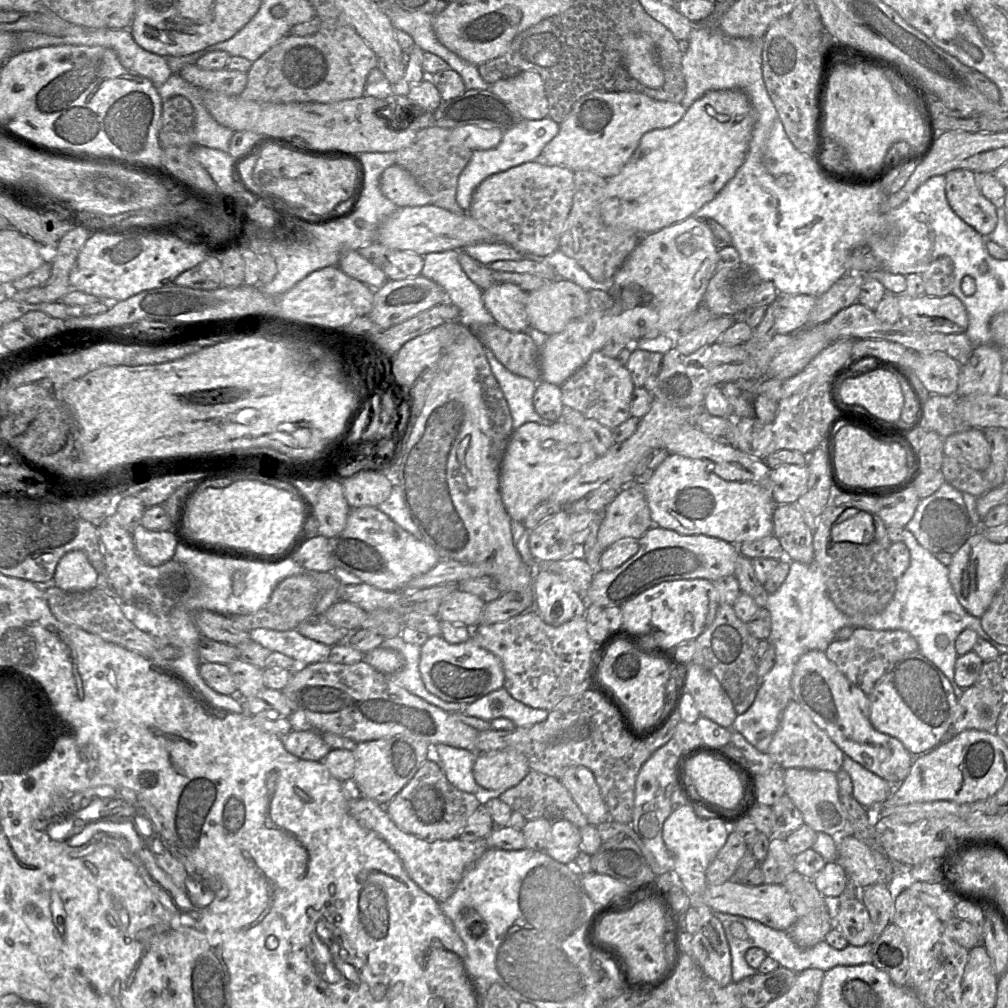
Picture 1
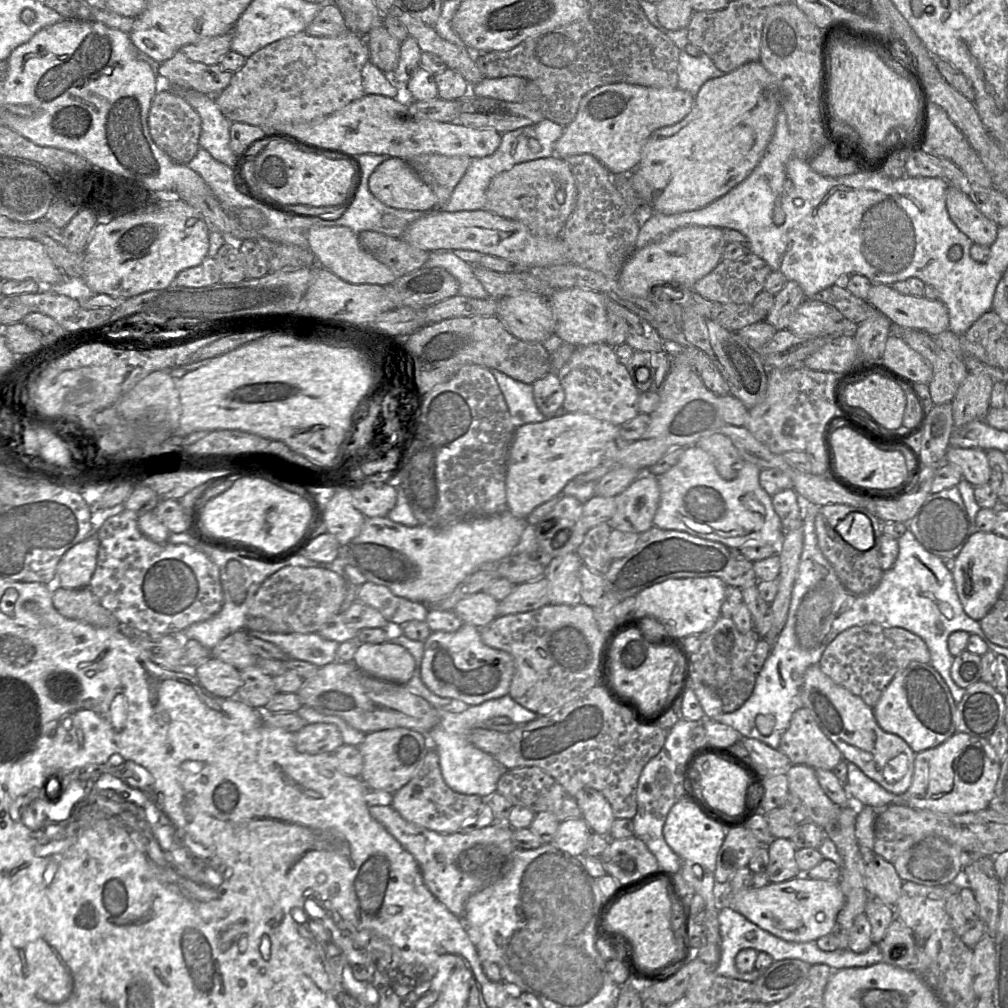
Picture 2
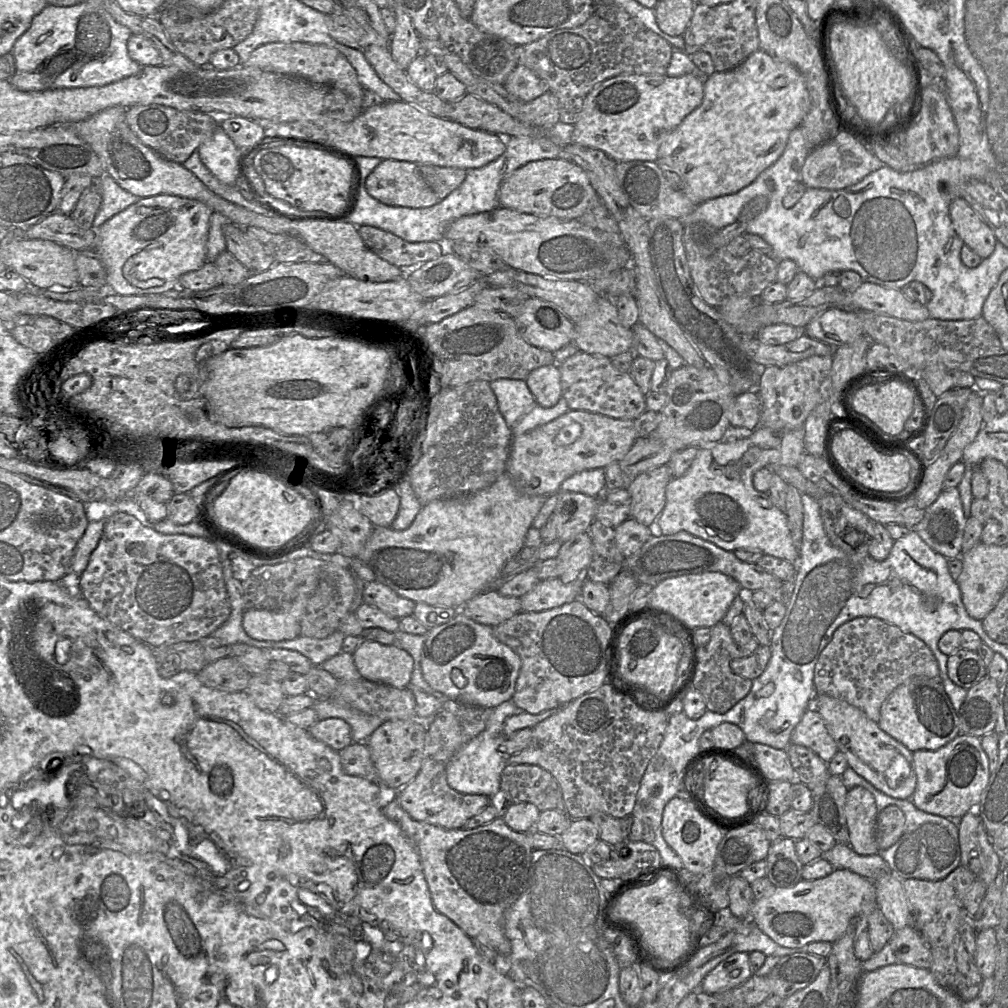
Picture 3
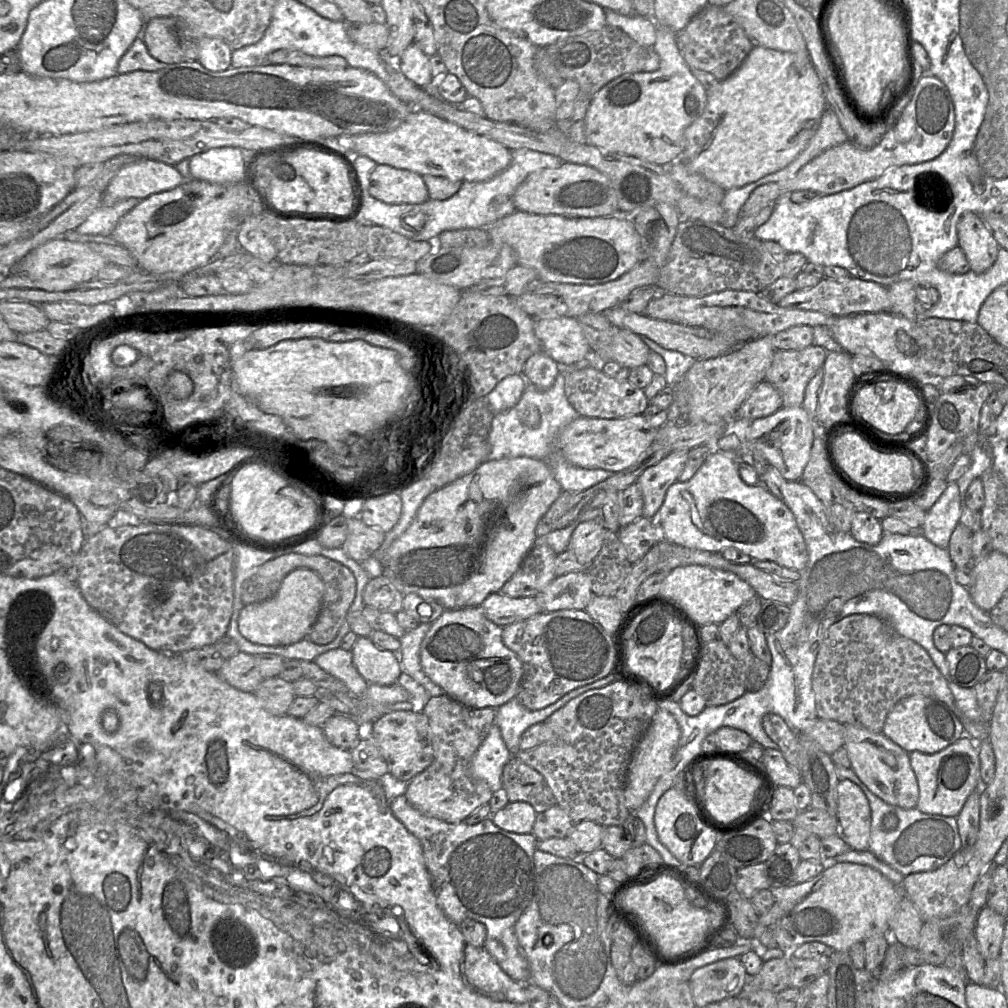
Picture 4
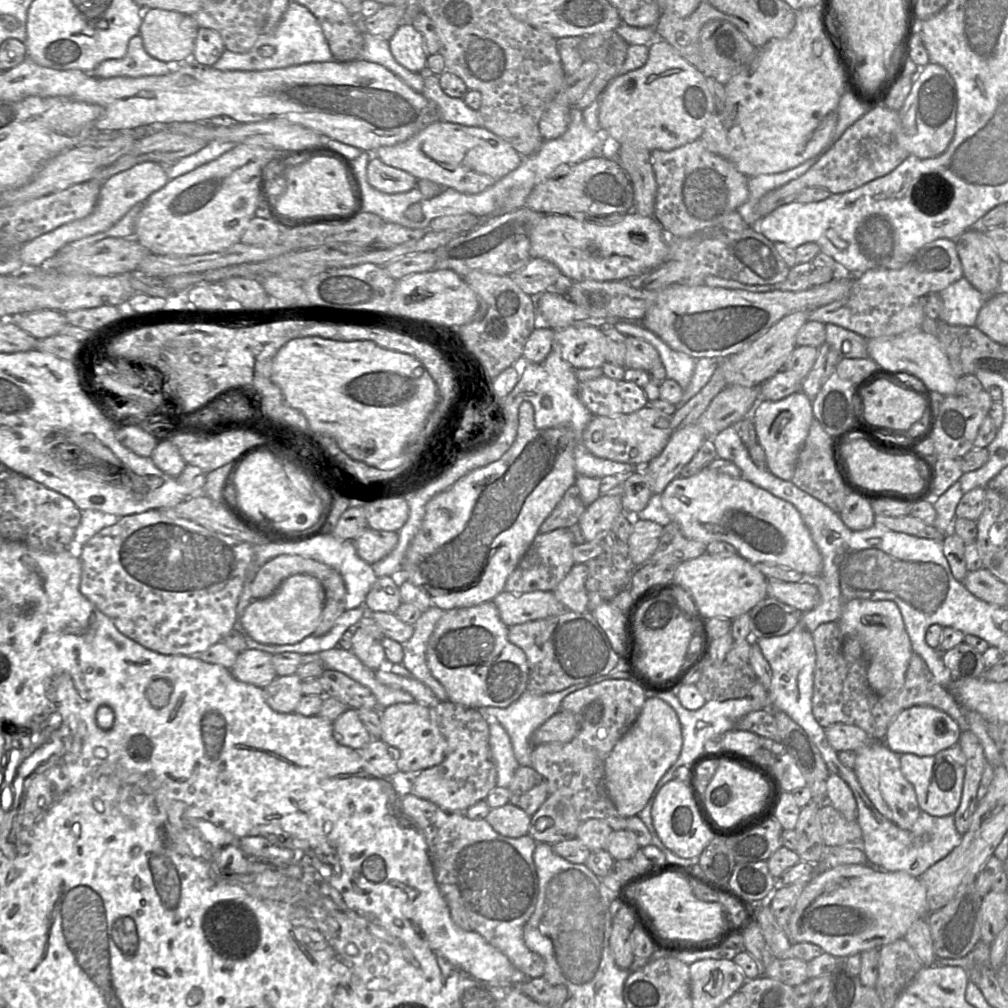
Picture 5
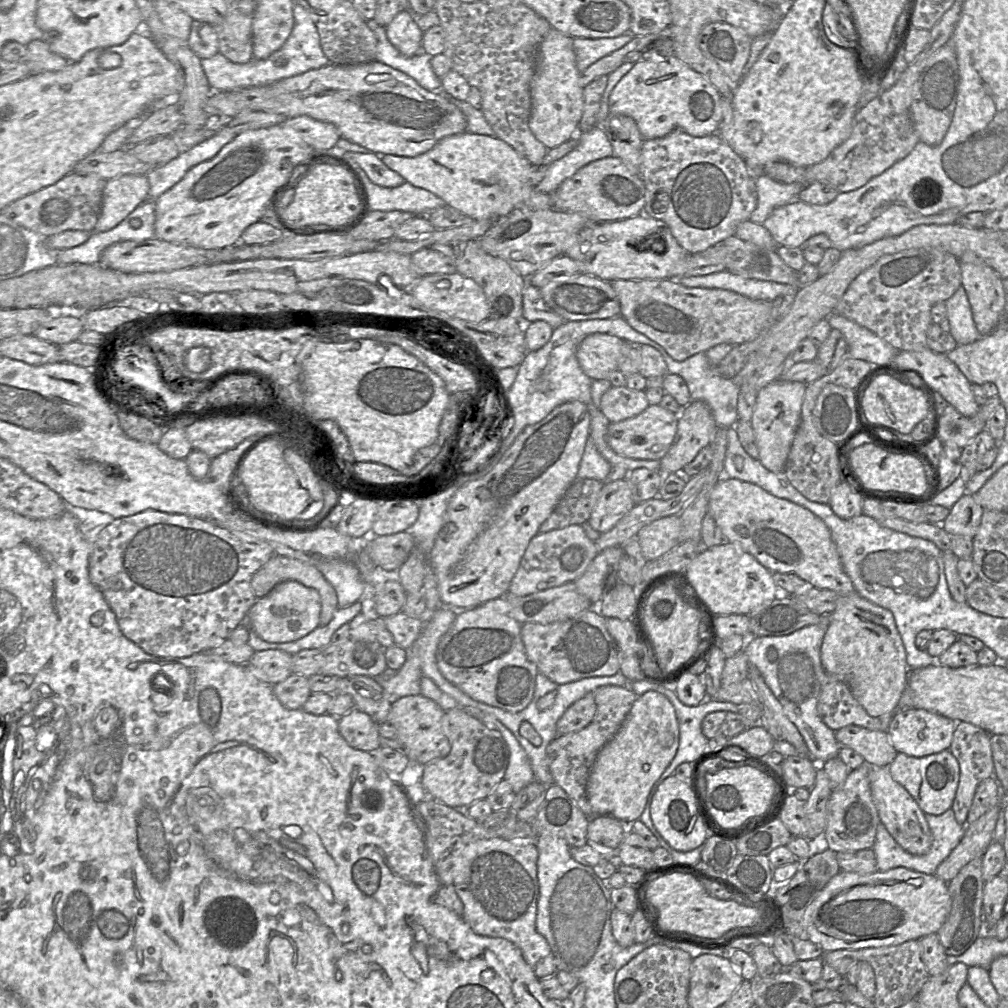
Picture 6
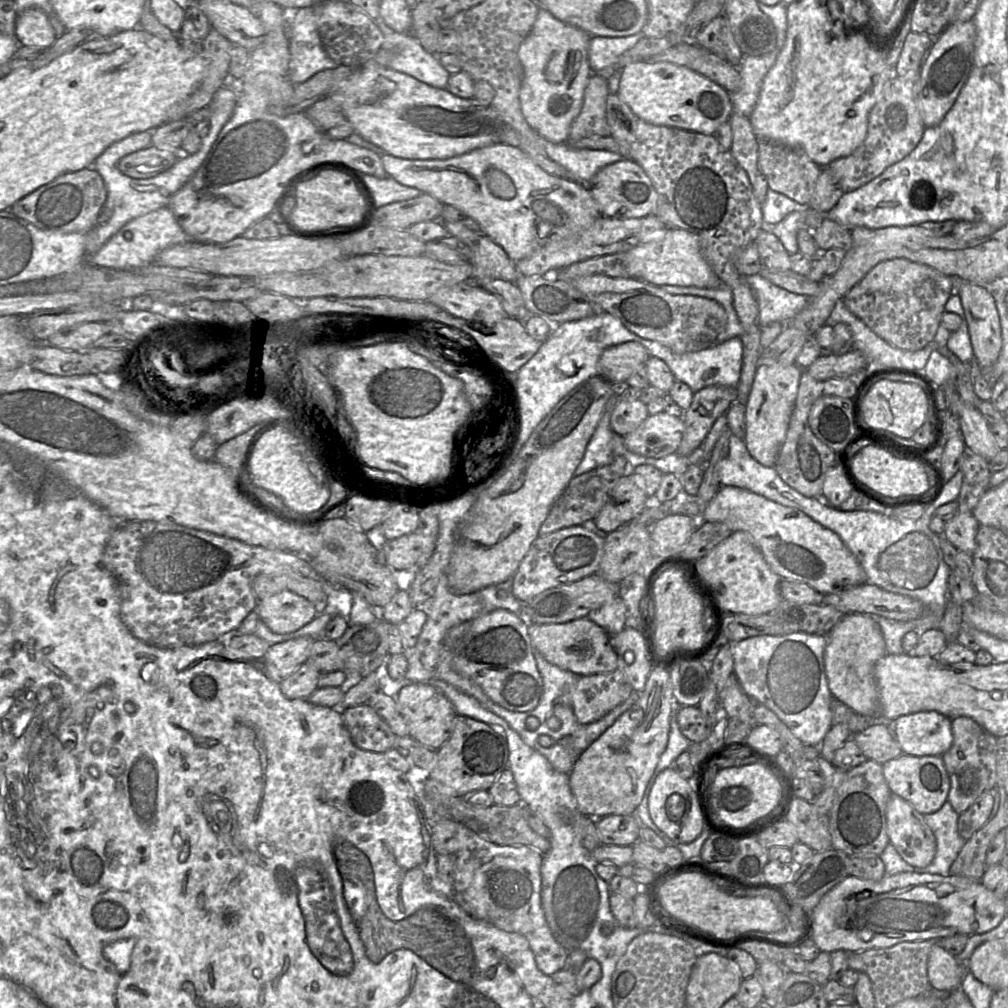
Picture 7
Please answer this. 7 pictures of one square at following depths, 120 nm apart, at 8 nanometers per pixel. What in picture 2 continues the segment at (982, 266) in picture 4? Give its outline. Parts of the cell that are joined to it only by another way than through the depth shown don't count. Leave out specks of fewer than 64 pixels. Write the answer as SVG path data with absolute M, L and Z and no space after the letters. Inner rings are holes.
M949 187L946 208L953 223L974 244L990 247L995 242L998 226L986 218L966 194Z

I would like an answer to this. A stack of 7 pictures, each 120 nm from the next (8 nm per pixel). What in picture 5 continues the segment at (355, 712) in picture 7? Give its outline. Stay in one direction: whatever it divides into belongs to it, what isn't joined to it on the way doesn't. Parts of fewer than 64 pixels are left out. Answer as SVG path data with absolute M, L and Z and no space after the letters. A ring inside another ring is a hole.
M347 708L332 723L333 737L337 743L358 750L367 745L372 737L360 721L355 709Z

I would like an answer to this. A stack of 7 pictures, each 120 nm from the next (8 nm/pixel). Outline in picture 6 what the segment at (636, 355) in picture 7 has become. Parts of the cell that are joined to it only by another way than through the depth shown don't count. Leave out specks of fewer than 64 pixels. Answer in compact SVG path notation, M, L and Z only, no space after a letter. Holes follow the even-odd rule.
M594 333L578 346L576 357L582 371L592 380L607 379L618 368L624 340L611 334Z

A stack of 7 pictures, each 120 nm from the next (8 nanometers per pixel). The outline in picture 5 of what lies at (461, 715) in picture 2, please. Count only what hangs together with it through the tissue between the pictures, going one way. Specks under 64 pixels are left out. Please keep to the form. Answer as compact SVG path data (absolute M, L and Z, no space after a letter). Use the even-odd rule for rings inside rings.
M494 720L489 723L489 745L497 770L496 785L508 788L519 763L515 758L510 737L504 727Z

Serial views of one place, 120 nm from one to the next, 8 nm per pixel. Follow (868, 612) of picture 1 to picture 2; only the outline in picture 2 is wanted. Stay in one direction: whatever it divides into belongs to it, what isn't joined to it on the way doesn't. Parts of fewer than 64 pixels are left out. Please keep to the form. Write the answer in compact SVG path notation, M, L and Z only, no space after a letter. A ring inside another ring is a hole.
M828 504L816 508L815 531L822 554L831 564L841 583L848 591L856 595L863 595L873 591L879 585L884 573L879 563L880 537L884 533L883 522L880 519L863 507ZM852 512L864 513L872 522L876 543L870 550L860 551L854 548L843 540L836 531L838 523Z

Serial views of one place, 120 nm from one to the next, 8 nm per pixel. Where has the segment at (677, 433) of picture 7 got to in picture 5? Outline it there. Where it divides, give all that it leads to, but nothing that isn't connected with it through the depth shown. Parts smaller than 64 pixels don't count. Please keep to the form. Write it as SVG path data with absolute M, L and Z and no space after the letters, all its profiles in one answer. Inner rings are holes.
M648 404L636 412L621 416L593 416L583 431L583 443L596 457L643 467L666 446L672 435L671 418Z

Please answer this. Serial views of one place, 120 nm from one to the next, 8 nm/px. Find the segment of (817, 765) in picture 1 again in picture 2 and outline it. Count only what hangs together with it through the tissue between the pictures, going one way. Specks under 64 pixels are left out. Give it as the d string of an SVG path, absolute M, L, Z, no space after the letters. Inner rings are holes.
M804 707L794 712L787 730L781 737L778 750L789 758L792 765L807 765L814 769L832 771L843 759L839 749L826 737Z

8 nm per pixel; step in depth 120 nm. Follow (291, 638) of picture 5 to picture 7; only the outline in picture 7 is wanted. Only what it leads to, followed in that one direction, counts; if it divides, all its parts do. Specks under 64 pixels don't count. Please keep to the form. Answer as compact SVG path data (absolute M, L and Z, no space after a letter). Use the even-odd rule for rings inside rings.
M289 590L259 600L255 610L260 620L277 634L294 632L317 615L314 605L308 599Z

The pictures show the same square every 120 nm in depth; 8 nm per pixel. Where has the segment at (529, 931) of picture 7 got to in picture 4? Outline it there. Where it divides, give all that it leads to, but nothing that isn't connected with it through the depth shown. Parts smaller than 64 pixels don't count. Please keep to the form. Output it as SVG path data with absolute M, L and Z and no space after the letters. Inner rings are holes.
M404 794L390 801L390 809L420 841L433 891L444 915L456 925L467 919L482 923L487 932L485 950L510 978L528 983L530 967L518 944L515 924L535 895L536 837L532 833L503 830L490 817L474 825L428 817L414 808Z

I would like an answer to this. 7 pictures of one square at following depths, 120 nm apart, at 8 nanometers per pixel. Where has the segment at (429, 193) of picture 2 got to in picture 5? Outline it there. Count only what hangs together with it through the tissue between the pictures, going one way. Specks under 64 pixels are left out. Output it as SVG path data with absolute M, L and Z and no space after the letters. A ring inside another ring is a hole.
M373 155L367 166L367 180L373 188L387 194L408 192L418 182L410 173L388 166Z

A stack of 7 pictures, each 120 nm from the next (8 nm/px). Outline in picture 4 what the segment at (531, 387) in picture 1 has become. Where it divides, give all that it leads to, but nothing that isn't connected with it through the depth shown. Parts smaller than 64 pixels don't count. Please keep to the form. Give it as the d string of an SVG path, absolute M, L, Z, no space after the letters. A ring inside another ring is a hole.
M522 374L509 375L498 382L485 398L494 413L504 412L518 404L526 386Z

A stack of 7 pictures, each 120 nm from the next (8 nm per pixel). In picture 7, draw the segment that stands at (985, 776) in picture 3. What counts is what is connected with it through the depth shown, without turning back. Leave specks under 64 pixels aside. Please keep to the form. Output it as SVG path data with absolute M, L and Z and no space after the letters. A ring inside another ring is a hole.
M902 753L882 764L882 772L890 792L909 802L922 815L938 811L947 801L950 781L941 756L918 757Z

